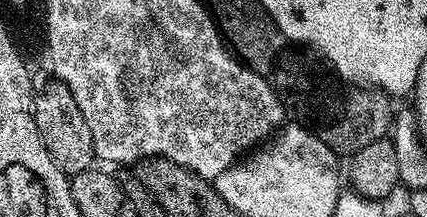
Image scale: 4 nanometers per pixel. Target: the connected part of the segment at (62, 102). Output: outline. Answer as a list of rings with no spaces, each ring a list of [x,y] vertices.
[[[52,74],[33,76],[33,117],[51,158],[66,176],[72,178],[77,173],[90,171],[94,167],[91,130],[87,130],[87,122],[79,106],[75,106],[71,90],[58,76]]]

